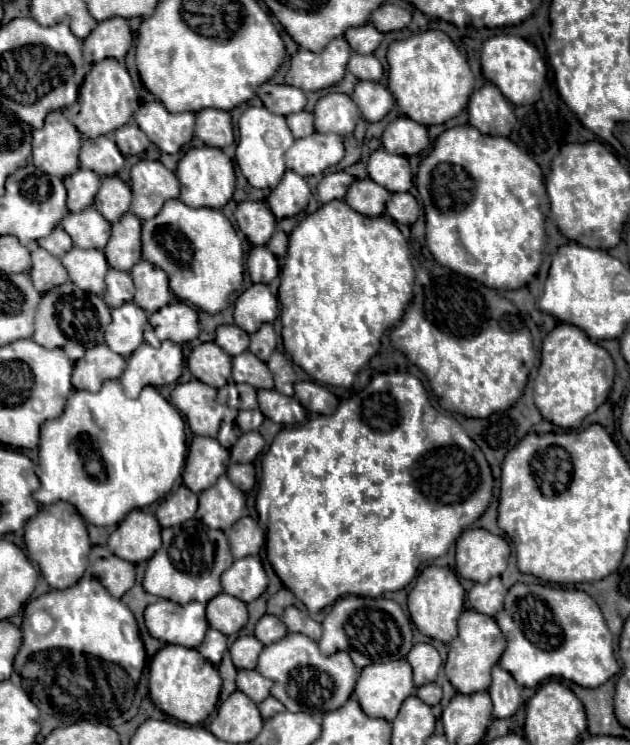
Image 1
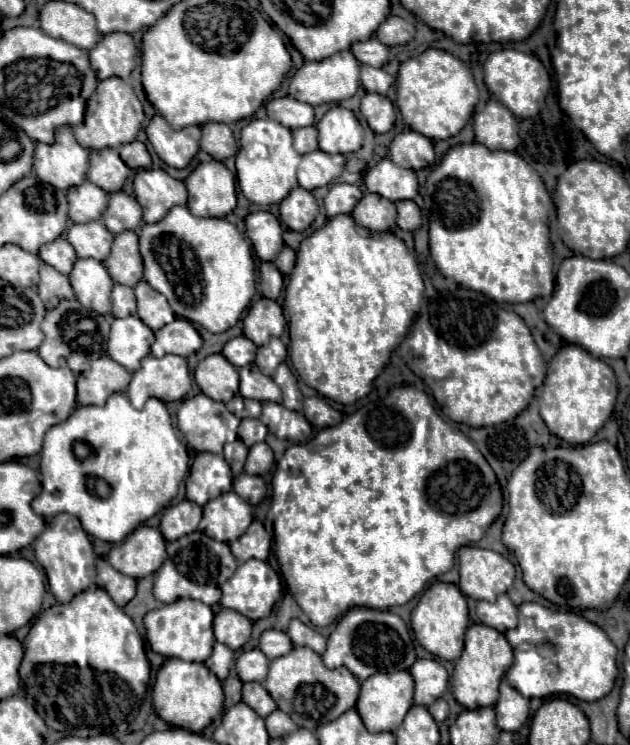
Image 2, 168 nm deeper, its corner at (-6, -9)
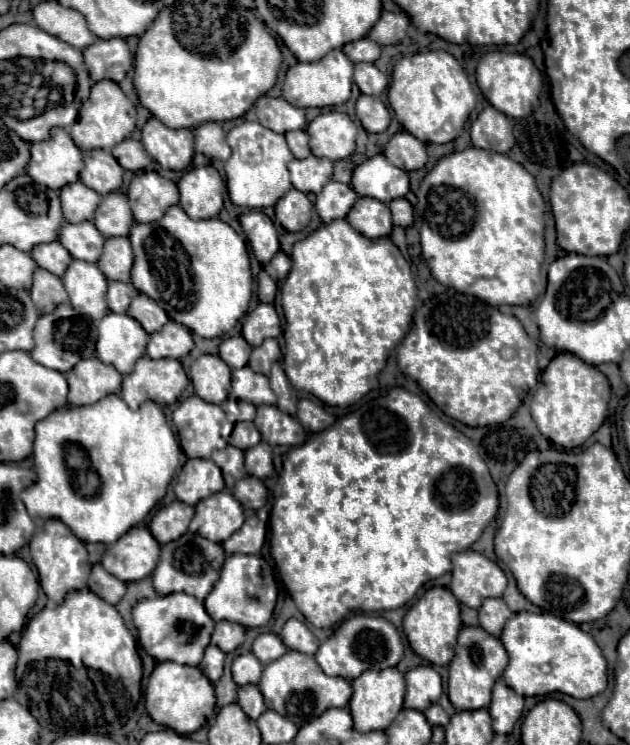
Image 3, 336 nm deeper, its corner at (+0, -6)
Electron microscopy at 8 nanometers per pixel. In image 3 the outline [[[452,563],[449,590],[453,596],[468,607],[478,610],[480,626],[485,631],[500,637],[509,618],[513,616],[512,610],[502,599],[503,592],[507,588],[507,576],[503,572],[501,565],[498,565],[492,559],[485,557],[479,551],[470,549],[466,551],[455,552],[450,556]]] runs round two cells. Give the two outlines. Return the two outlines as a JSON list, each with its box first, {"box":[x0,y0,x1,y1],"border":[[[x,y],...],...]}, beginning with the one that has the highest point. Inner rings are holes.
[{"box":[448,548,508,610],"border":[[[471,548],[455,552],[450,558],[452,578],[448,588],[460,604],[478,610],[486,598],[502,598],[508,581],[501,565]]]},{"box":[478,597,513,637],"border":[[[500,597],[486,598],[481,608],[478,608],[480,626],[485,631],[500,637],[502,630],[505,628],[509,618],[513,616],[512,610],[505,601]]]}]

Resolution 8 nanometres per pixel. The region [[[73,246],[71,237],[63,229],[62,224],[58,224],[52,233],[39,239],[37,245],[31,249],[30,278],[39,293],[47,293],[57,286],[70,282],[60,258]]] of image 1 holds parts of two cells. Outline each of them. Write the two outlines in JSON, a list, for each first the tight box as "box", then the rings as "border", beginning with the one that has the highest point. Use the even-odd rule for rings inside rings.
[{"box":[37,224,74,258],"border":[[[62,224],[55,226],[53,232],[45,236],[45,238],[39,239],[37,245],[46,249],[46,251],[49,251],[51,255],[57,258],[64,257],[74,246],[73,240],[63,229]]]},{"box":[30,245,70,294],"border":[[[36,245],[31,249],[32,268],[30,278],[39,293],[44,294],[57,286],[70,282],[67,270],[60,258]]]}]

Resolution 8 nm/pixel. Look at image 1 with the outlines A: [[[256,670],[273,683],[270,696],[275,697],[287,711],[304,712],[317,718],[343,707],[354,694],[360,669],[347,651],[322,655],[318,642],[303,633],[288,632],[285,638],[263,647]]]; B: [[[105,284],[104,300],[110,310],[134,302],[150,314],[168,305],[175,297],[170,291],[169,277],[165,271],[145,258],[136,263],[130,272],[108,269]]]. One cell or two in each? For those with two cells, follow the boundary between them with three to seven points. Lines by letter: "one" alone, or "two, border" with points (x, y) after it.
A: one
B: two, border (130, 272), (134, 290), (134, 301)

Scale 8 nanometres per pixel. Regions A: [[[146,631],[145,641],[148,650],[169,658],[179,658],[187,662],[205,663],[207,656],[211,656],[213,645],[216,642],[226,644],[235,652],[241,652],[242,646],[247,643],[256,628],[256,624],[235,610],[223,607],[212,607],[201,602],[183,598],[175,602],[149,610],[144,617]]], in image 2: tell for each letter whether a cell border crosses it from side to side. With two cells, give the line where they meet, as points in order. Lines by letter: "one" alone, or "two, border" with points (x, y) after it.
A: two, border (215, 608), (211, 626), (216, 641)

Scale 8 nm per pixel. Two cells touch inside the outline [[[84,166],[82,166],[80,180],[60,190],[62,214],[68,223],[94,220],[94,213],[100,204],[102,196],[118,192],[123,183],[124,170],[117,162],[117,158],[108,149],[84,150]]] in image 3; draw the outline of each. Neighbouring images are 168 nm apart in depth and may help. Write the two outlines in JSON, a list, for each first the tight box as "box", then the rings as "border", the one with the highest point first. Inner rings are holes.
[{"box":[80,149,124,196],"border":[[[92,149],[84,150],[82,154],[84,166],[80,180],[102,196],[118,192],[123,183],[124,170],[112,152],[108,149]]]},{"box":[60,180,102,223],"border":[[[81,180],[65,185],[60,190],[62,214],[68,223],[94,220],[101,199],[102,195],[93,192]]]}]

